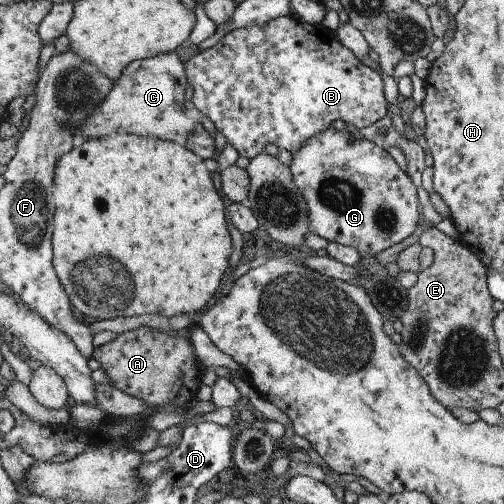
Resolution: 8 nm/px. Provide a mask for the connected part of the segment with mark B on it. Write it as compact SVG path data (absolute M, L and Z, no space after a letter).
M293 14L270 19L263 25L248 25L227 32L217 44L213 44L211 48L206 50L201 50L193 58L189 58L184 64L184 74L186 82L193 87L190 101L193 108L213 123L216 131L223 135L226 144L230 144L235 148L239 157L246 158L248 161L258 156L267 144L276 146L277 151L286 150L291 155L296 154L309 141L309 138L329 129L331 123L335 120L341 120L345 125L350 124L359 131L380 120L390 110L382 92L382 81L376 72L359 62L347 48L344 48L336 40L335 35L329 32L327 28L321 24L306 24Z

